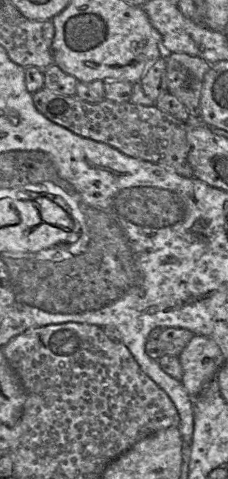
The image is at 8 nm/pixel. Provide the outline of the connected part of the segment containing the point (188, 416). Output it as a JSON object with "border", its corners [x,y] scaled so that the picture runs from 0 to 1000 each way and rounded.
{"border":[[[706,766],[702,777],[636,777],[750,833],[789,871],[781,896],[794,904],[807,933],[833,933],[846,910],[846,833],[798,800],[737,781]]]}

